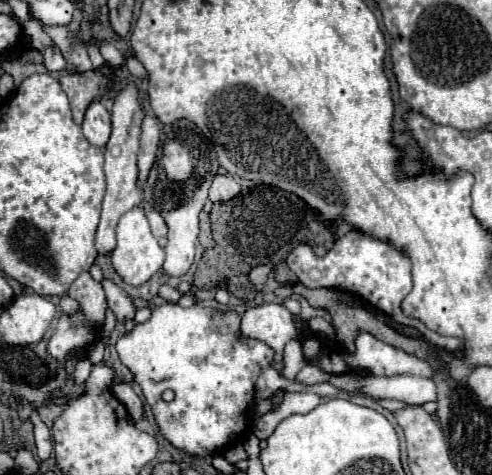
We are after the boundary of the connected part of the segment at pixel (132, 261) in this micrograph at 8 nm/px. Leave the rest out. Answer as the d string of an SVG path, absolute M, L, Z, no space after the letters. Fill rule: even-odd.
M134 207L132 211L128 211L120 217L120 223L116 227L116 239L118 239L118 243L116 243L116 249L112 251L112 267L122 277L124 283L128 283L132 287L140 287L156 271L162 269L166 255L164 255L164 249L154 239L154 235L150 233L150 227L148 227L148 221L144 217L142 207Z

